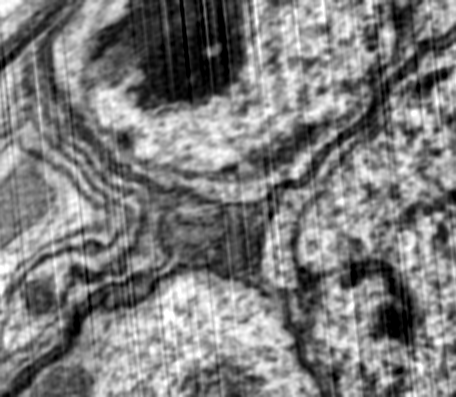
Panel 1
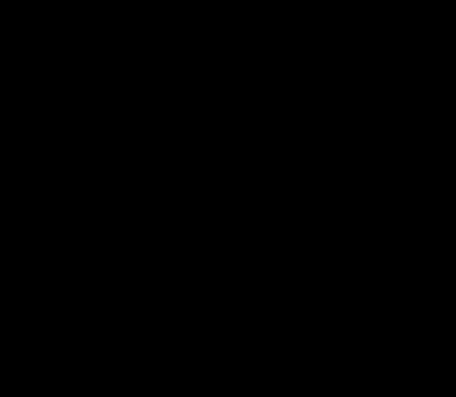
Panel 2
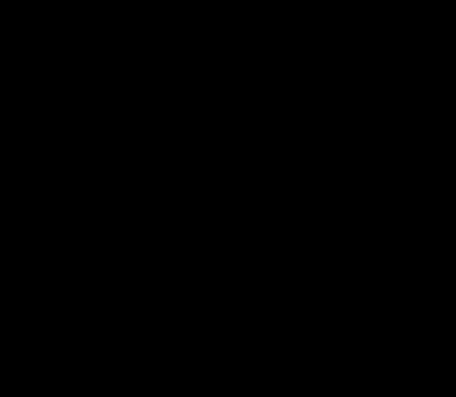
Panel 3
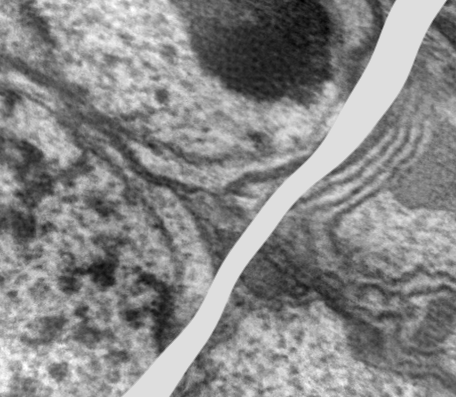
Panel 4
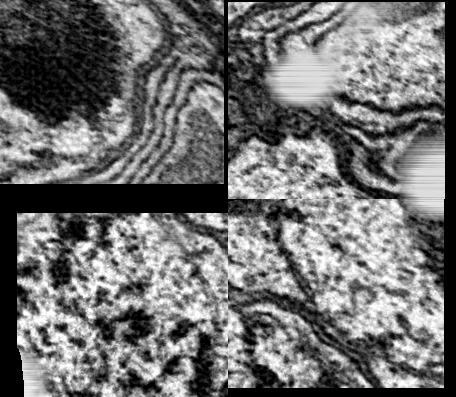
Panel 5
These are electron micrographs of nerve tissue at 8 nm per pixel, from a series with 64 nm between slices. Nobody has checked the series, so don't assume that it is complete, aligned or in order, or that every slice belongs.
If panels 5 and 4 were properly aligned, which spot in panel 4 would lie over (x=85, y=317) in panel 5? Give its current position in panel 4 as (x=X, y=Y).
(x=46, y=269)

